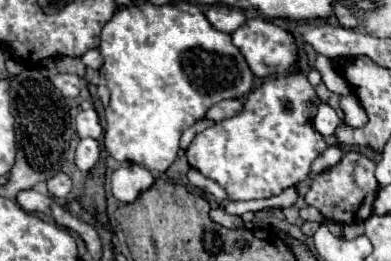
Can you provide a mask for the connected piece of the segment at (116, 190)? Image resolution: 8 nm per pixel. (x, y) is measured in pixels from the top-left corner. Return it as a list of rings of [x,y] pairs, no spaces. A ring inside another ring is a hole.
[[[126,164],[112,174],[112,194],[124,204],[134,202],[154,181],[148,169],[138,164]]]

